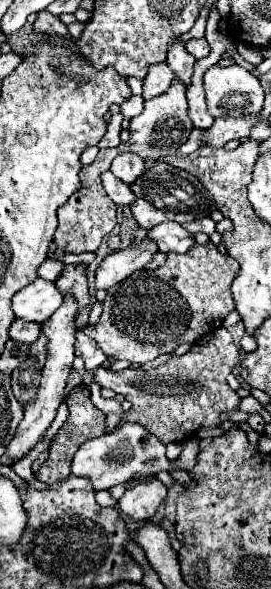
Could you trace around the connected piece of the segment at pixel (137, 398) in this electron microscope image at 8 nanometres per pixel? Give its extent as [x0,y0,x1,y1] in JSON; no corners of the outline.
[93,326,239,444]

